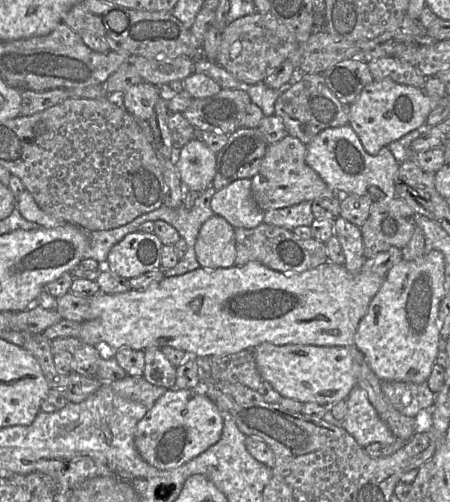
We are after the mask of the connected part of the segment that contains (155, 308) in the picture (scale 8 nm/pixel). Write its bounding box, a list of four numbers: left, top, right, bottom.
[51,261,415,441]

